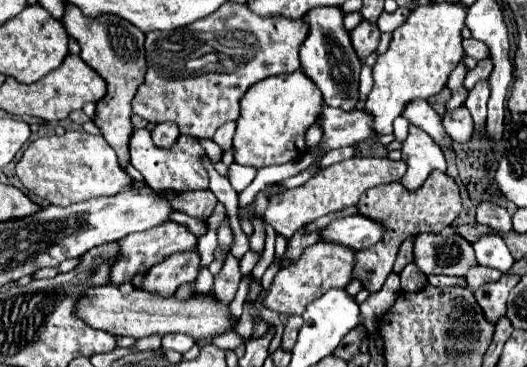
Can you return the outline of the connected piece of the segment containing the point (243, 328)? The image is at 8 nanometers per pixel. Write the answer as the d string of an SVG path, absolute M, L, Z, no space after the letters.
M248 302L244 303L243 313L234 331L243 337L244 341L250 339L253 331L253 320L250 316L251 306Z

